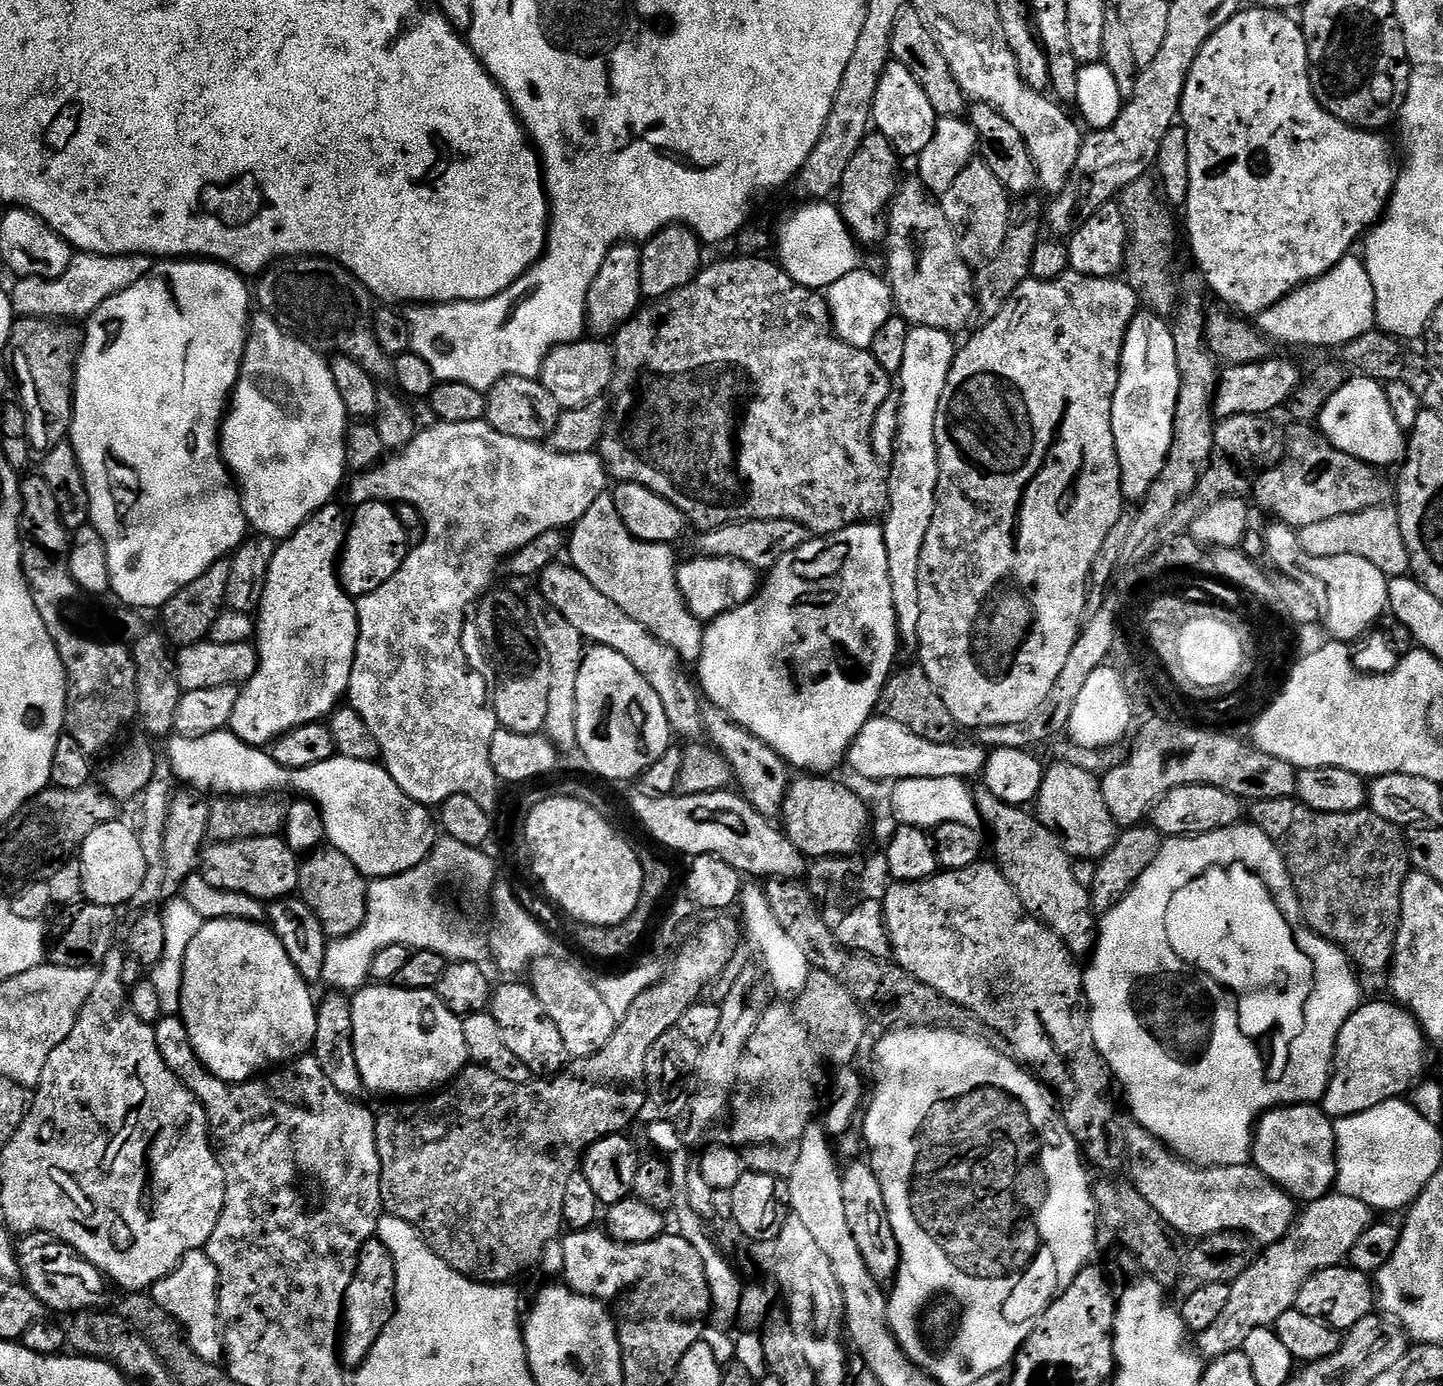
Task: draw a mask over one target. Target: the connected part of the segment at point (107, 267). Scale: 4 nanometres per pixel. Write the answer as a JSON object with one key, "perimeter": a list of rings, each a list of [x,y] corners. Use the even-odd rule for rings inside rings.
{"perimeter":[[[81,252],[73,255],[72,265],[58,278],[43,280],[26,276],[17,279],[17,284],[10,288],[12,311],[17,317],[43,316],[57,322],[84,322],[106,298],[114,298],[114,294],[122,294],[122,290],[134,286],[134,282],[142,282],[153,267],[151,256],[99,256]]]}

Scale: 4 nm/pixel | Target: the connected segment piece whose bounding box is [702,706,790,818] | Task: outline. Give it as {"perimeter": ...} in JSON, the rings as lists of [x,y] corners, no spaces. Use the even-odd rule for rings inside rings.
{"perimeter":[[[708,706],[702,713],[704,716],[703,735],[707,743],[720,752],[722,758],[726,758],[726,762],[731,766],[734,784],[739,795],[743,796],[746,802],[750,802],[750,806],[754,806],[758,814],[769,818],[779,817],[783,813],[784,799],[788,793],[790,766],[769,744],[762,742],[762,738],[750,734],[750,730],[734,722],[720,708]]]}

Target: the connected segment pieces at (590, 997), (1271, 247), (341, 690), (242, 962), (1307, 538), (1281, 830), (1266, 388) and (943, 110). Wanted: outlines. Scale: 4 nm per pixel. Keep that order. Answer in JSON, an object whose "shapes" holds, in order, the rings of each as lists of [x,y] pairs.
{"shapes":[[[[555,955],[535,960],[530,967],[530,983],[538,1002],[546,1009],[546,1014],[558,1026],[562,1033],[562,1042],[566,1042],[569,1057],[592,1056],[610,1042],[618,1021],[609,1016],[605,999],[599,993],[597,985],[587,980],[578,969],[564,960],[556,960]]],[[[1245,7],[1226,26],[1222,26],[1202,46],[1190,74],[1186,78],[1186,90],[1182,94],[1179,119],[1189,136],[1190,186],[1186,203],[1188,210],[1188,240],[1192,243],[1192,256],[1200,263],[1203,283],[1212,287],[1212,292],[1233,313],[1245,318],[1259,317],[1260,313],[1272,308],[1283,296],[1295,288],[1301,288],[1326,274],[1345,256],[1352,247],[1385,215],[1388,199],[1396,185],[1398,156],[1383,140],[1383,135],[1372,130],[1352,128],[1346,122],[1334,118],[1316,100],[1312,79],[1308,76],[1308,47],[1304,41],[1304,30],[1291,20],[1289,13],[1274,8]]],[[[335,503],[319,508],[307,522],[298,526],[294,534],[276,545],[274,562],[258,609],[254,647],[260,653],[260,665],[248,683],[240,688],[238,702],[228,728],[244,743],[268,746],[298,726],[323,721],[341,707],[348,694],[348,683],[354,666],[358,642],[358,614],[356,600],[344,591],[338,575],[340,549],[344,533],[348,531],[346,512]]],[[[210,920],[199,927],[182,959],[178,1015],[202,1063],[218,1078],[244,1084],[265,1070],[287,1065],[305,1055],[315,1042],[317,1001],[314,996],[312,1000],[309,981],[298,974],[290,954],[282,950],[282,942],[278,942],[271,928],[245,920]]],[[[1395,507],[1366,508],[1354,514],[1342,514],[1338,518],[1330,518],[1326,522],[1318,522],[1314,526],[1299,529],[1298,535],[1306,554],[1310,554],[1314,558],[1357,556],[1358,558],[1366,558],[1366,562],[1374,562],[1374,566],[1378,566],[1378,570],[1382,570],[1384,575],[1389,578],[1409,575],[1408,551],[1406,550],[1406,542],[1402,538],[1402,530]]],[[[1293,798],[1290,800],[1257,800],[1255,803],[1251,805],[1250,808],[1250,820],[1251,823],[1255,824],[1256,827],[1260,828],[1265,834],[1270,837],[1274,843],[1278,846],[1278,850],[1284,855],[1284,861],[1286,862],[1286,866],[1288,867],[1288,873],[1292,875],[1292,884],[1296,887],[1296,893],[1298,894],[1298,898],[1300,899],[1300,915],[1304,917],[1304,922],[1307,924],[1309,930],[1312,932],[1317,932],[1318,935],[1321,936],[1324,940],[1328,940],[1332,944],[1338,945],[1340,949],[1348,955],[1348,959],[1352,961],[1353,969],[1357,973],[1363,974],[1365,972],[1368,977],[1363,977],[1362,980],[1362,988],[1365,993],[1368,992],[1376,992],[1372,994],[1380,994],[1383,990],[1385,991],[1386,985],[1389,983],[1390,976],[1389,972],[1392,967],[1392,955],[1394,954],[1394,950],[1396,949],[1396,935],[1398,934],[1398,926],[1400,925],[1400,915],[1402,914],[1402,886],[1406,882],[1406,878],[1408,877],[1408,873],[1410,871],[1410,865],[1408,863],[1408,842],[1405,836],[1405,833],[1402,831],[1401,825],[1399,824],[1391,824],[1390,822],[1386,822],[1386,818],[1378,818],[1378,814],[1374,814],[1371,810],[1361,810],[1359,812],[1347,812],[1346,814],[1326,814],[1325,812],[1319,812],[1318,810],[1310,810],[1310,806],[1306,806],[1303,804],[1301,800],[1298,798]]],[[[1269,358],[1259,364],[1234,364],[1225,367],[1220,373],[1220,383],[1216,386],[1216,401],[1212,411],[1217,421],[1225,420],[1238,414],[1268,416],[1275,408],[1283,409],[1294,390],[1298,390],[1302,371],[1292,360]]],[[[905,10],[898,18],[892,35],[892,59],[895,63],[906,66],[910,74],[918,78],[922,90],[926,90],[926,98],[930,98],[930,106],[934,106],[937,117],[960,118],[965,115],[965,94],[950,70],[950,62],[946,62],[946,54],[942,54],[936,35],[919,12]]]]}

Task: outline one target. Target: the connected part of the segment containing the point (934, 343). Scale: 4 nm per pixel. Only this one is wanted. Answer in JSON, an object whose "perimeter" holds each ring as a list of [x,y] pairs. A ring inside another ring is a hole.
{"perimeter":[[[909,327],[906,358],[898,373],[900,429],[896,453],[888,477],[888,511],[882,520],[886,542],[886,562],[890,566],[890,591],[894,597],[894,614],[898,634],[905,645],[916,644],[922,605],[918,598],[918,561],[922,558],[922,542],[934,518],[938,490],[938,446],[936,419],[948,375],[958,351],[953,333],[937,328]],[[900,380],[900,384],[899,384]]]}

